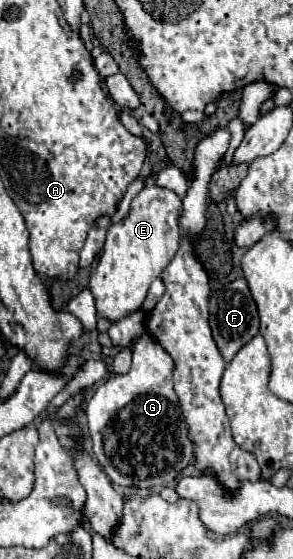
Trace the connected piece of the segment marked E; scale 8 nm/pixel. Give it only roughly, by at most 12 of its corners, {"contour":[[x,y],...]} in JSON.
{"contour":[[148,184],[90,276],[98,316],[140,310],[180,246],[182,198]]}

